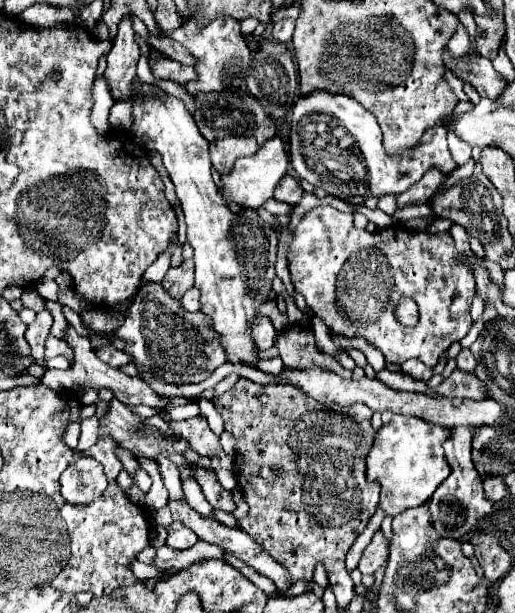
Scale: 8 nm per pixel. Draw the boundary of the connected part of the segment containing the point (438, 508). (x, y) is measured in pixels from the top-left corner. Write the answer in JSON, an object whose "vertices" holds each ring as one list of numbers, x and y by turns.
{"vertices":[[457,427,453,429,453,435,445,441,445,457,449,459,449,465,453,467,453,473,437,487,429,501,431,517,433,517,433,527,437,527,437,533,449,539,463,539,471,531,477,531,477,527,487,519,495,505,491,499,485,497,483,493,483,477,473,465,471,459,471,429,469,427]]}

